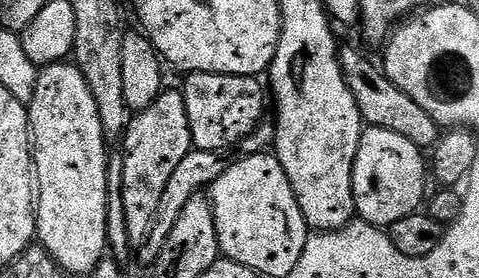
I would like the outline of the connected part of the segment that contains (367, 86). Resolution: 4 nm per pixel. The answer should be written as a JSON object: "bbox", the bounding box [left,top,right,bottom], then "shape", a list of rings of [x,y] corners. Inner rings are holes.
{"bbox":[340,46,442,151],"shape":[[[343,46],[340,49],[340,66],[344,76],[348,79],[351,94],[358,103],[361,120],[365,124],[400,133],[404,138],[409,138],[422,151],[431,150],[438,145],[442,138],[442,131],[436,121],[428,112],[422,110],[418,103],[402,92],[393,81],[389,80],[377,64],[375,66],[358,50]]]}

